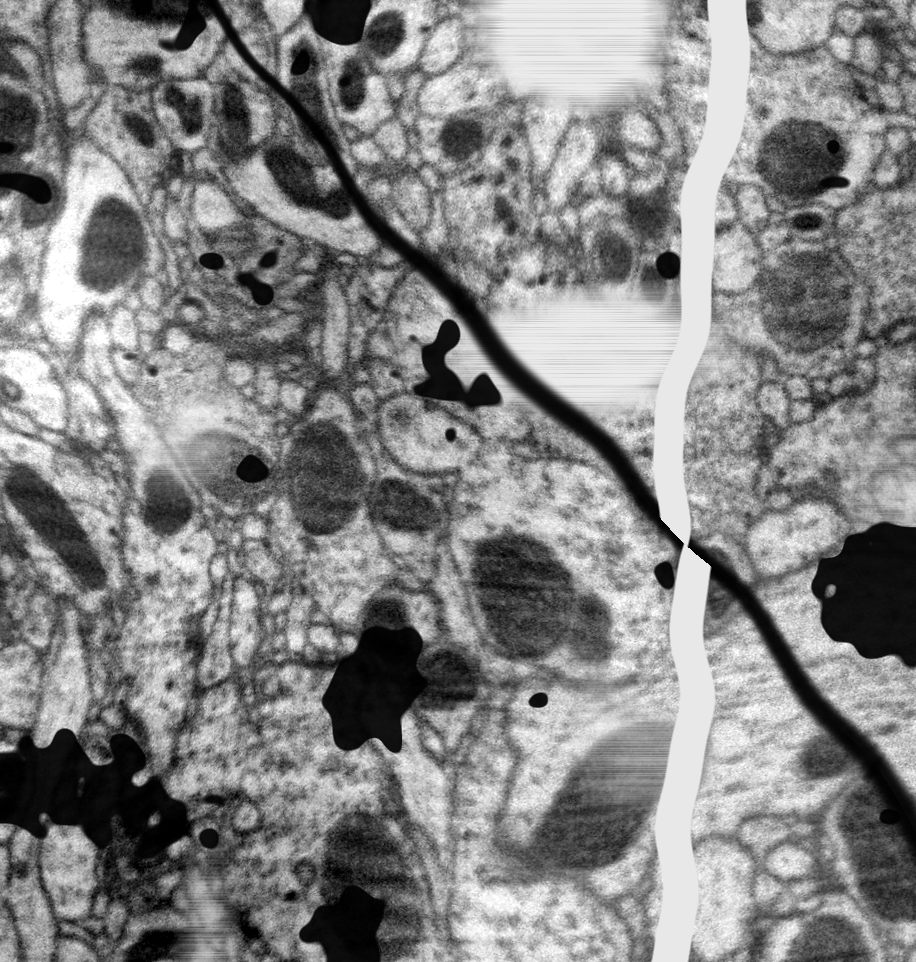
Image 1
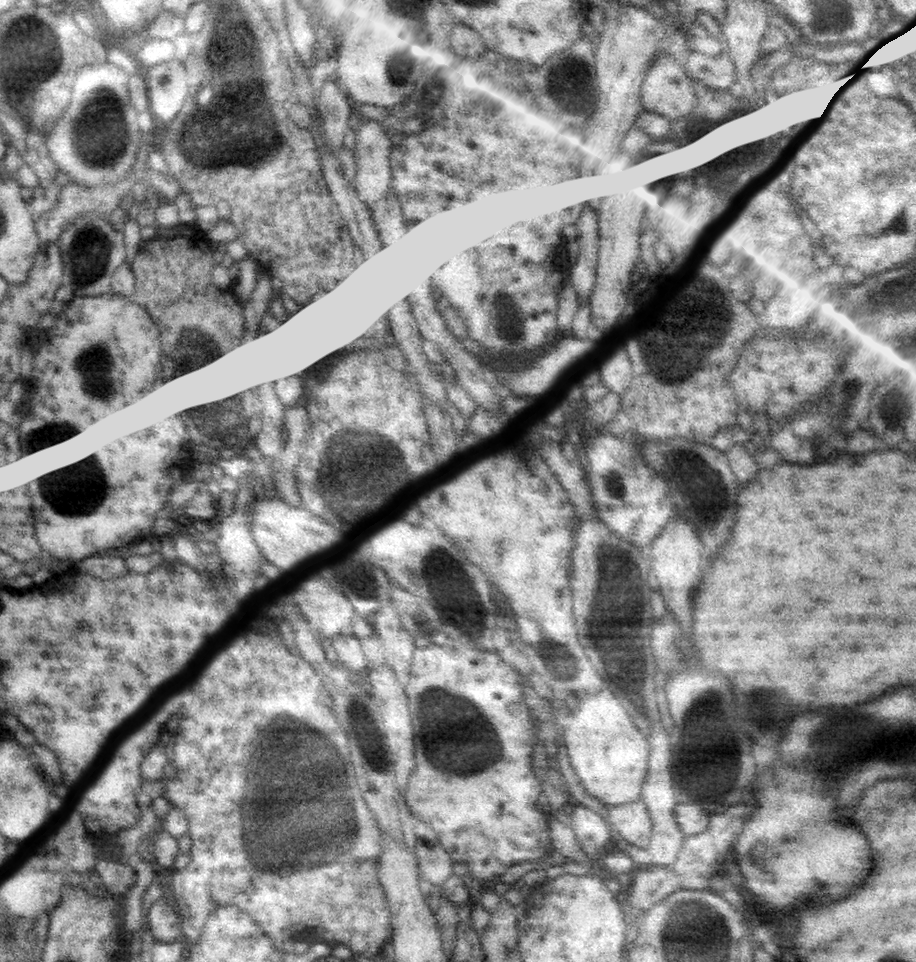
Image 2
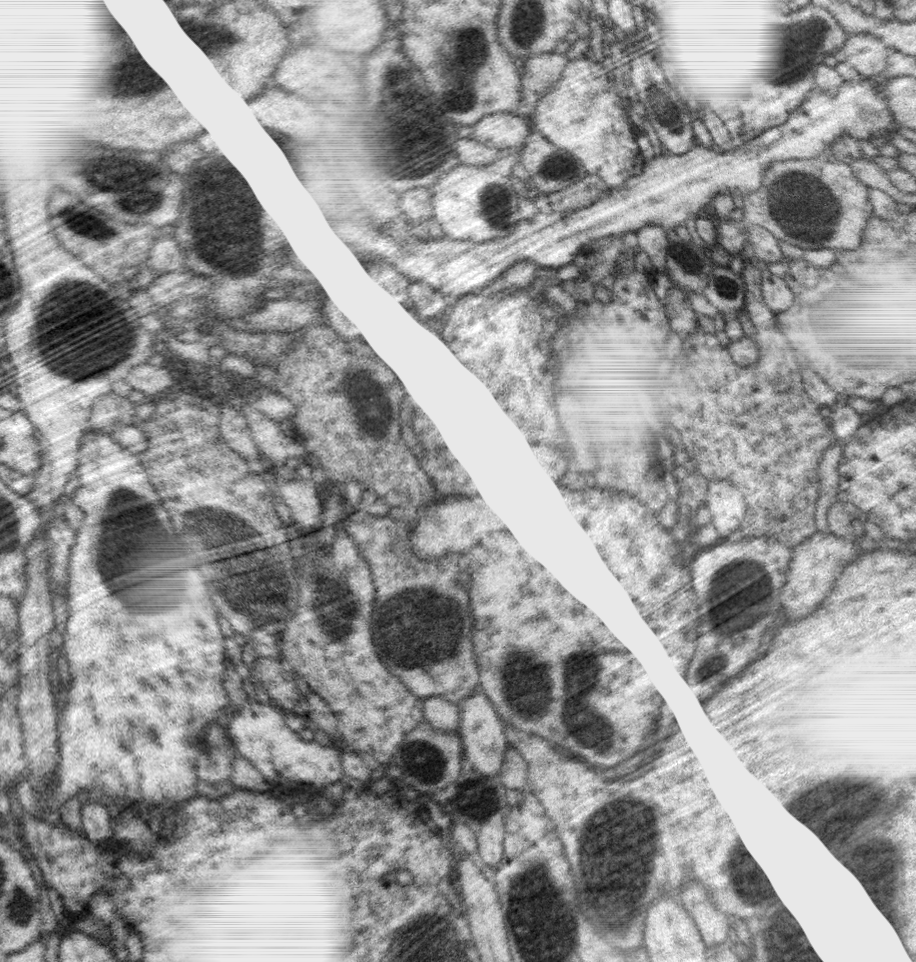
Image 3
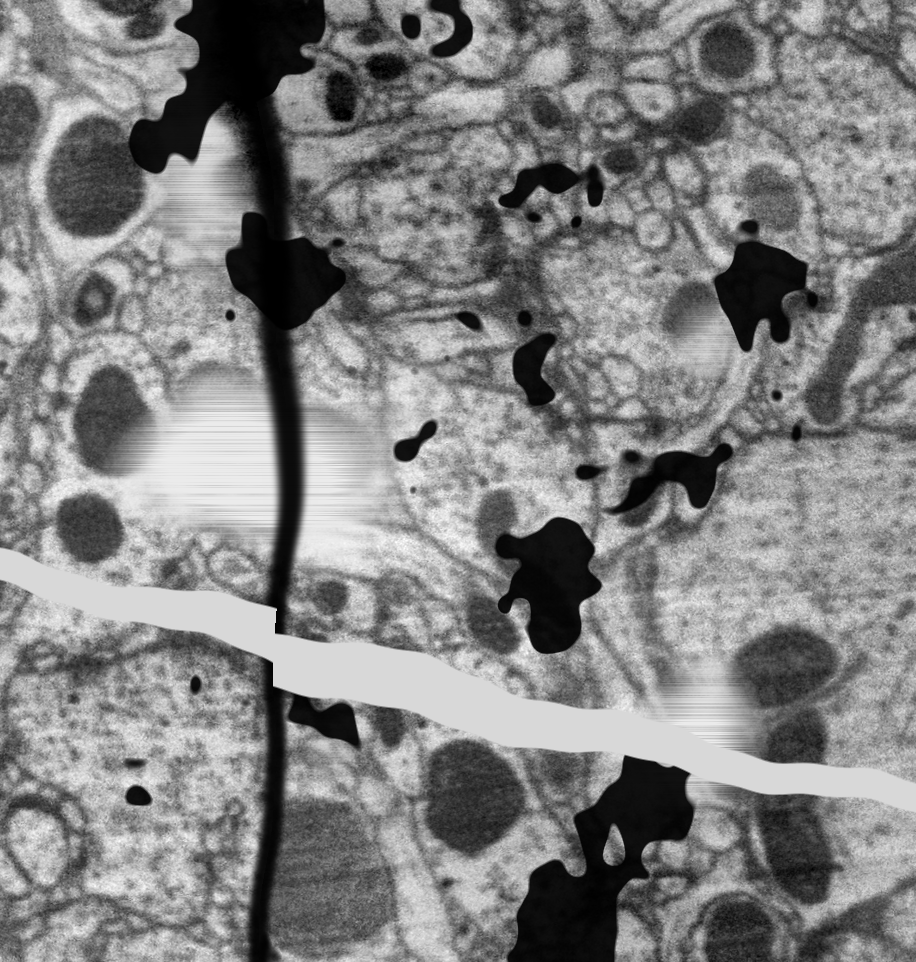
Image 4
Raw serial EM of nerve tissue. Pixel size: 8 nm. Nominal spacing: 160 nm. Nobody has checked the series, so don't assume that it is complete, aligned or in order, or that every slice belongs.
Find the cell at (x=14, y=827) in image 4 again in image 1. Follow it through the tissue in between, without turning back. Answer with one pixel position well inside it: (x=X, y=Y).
(x=67, y=863)

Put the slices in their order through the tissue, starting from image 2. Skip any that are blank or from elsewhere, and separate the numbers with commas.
2, 4, 3, 1

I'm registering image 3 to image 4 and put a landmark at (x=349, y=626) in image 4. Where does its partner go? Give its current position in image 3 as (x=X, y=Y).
(x=440, y=796)

